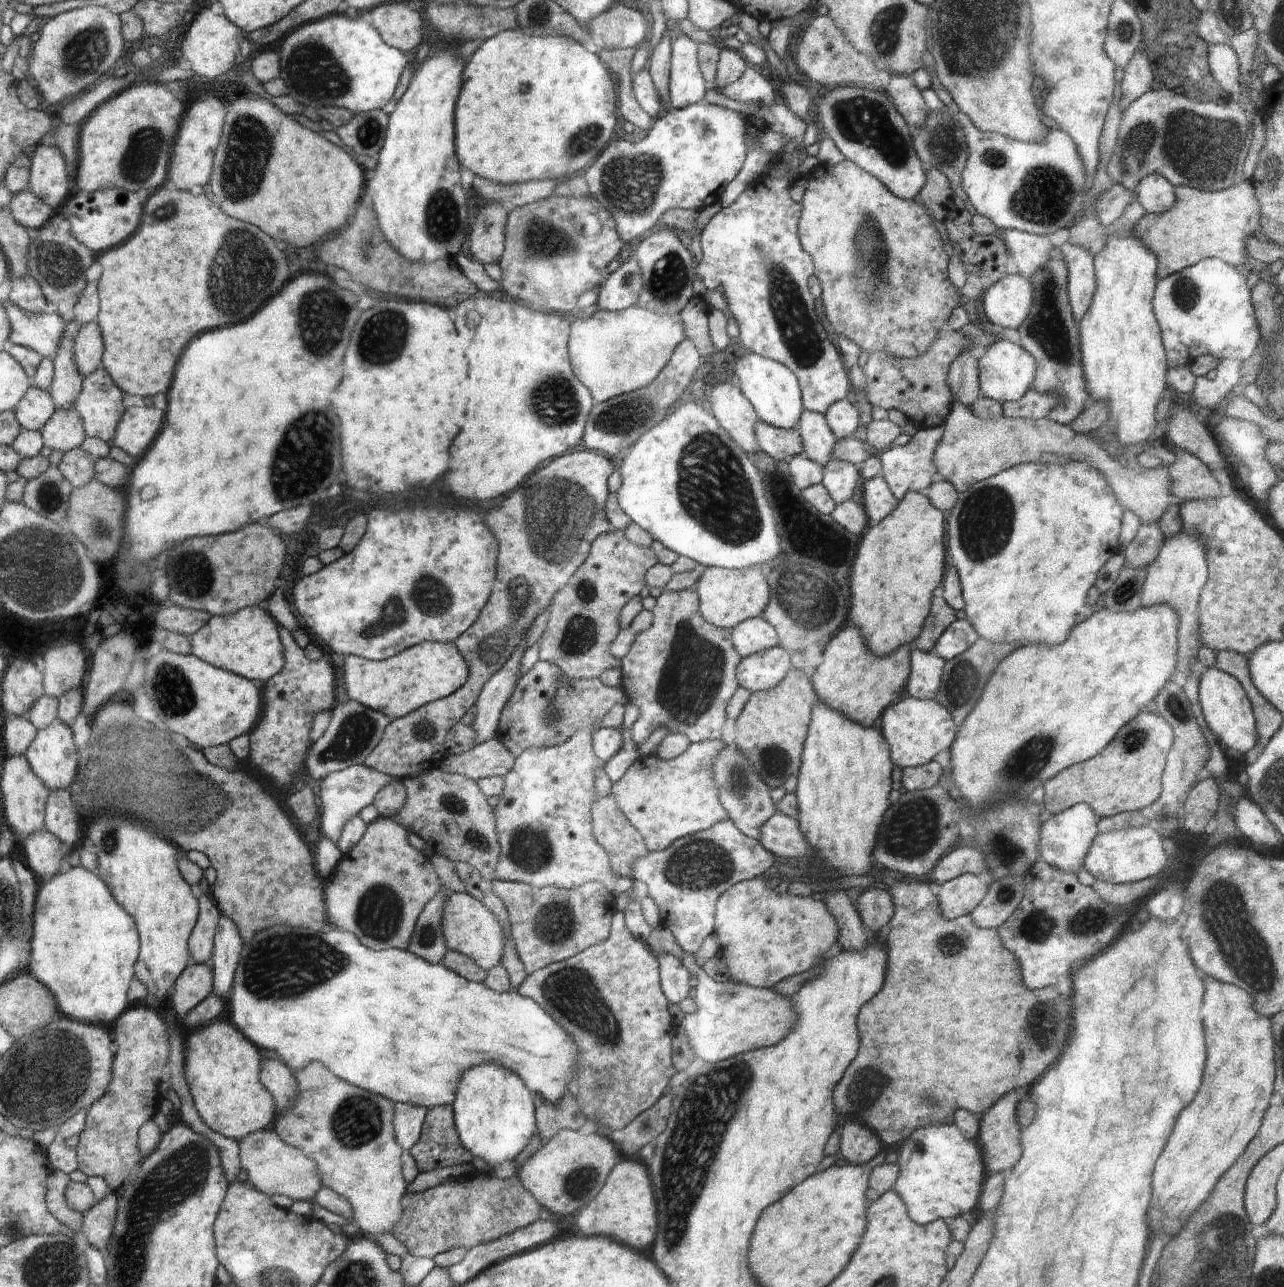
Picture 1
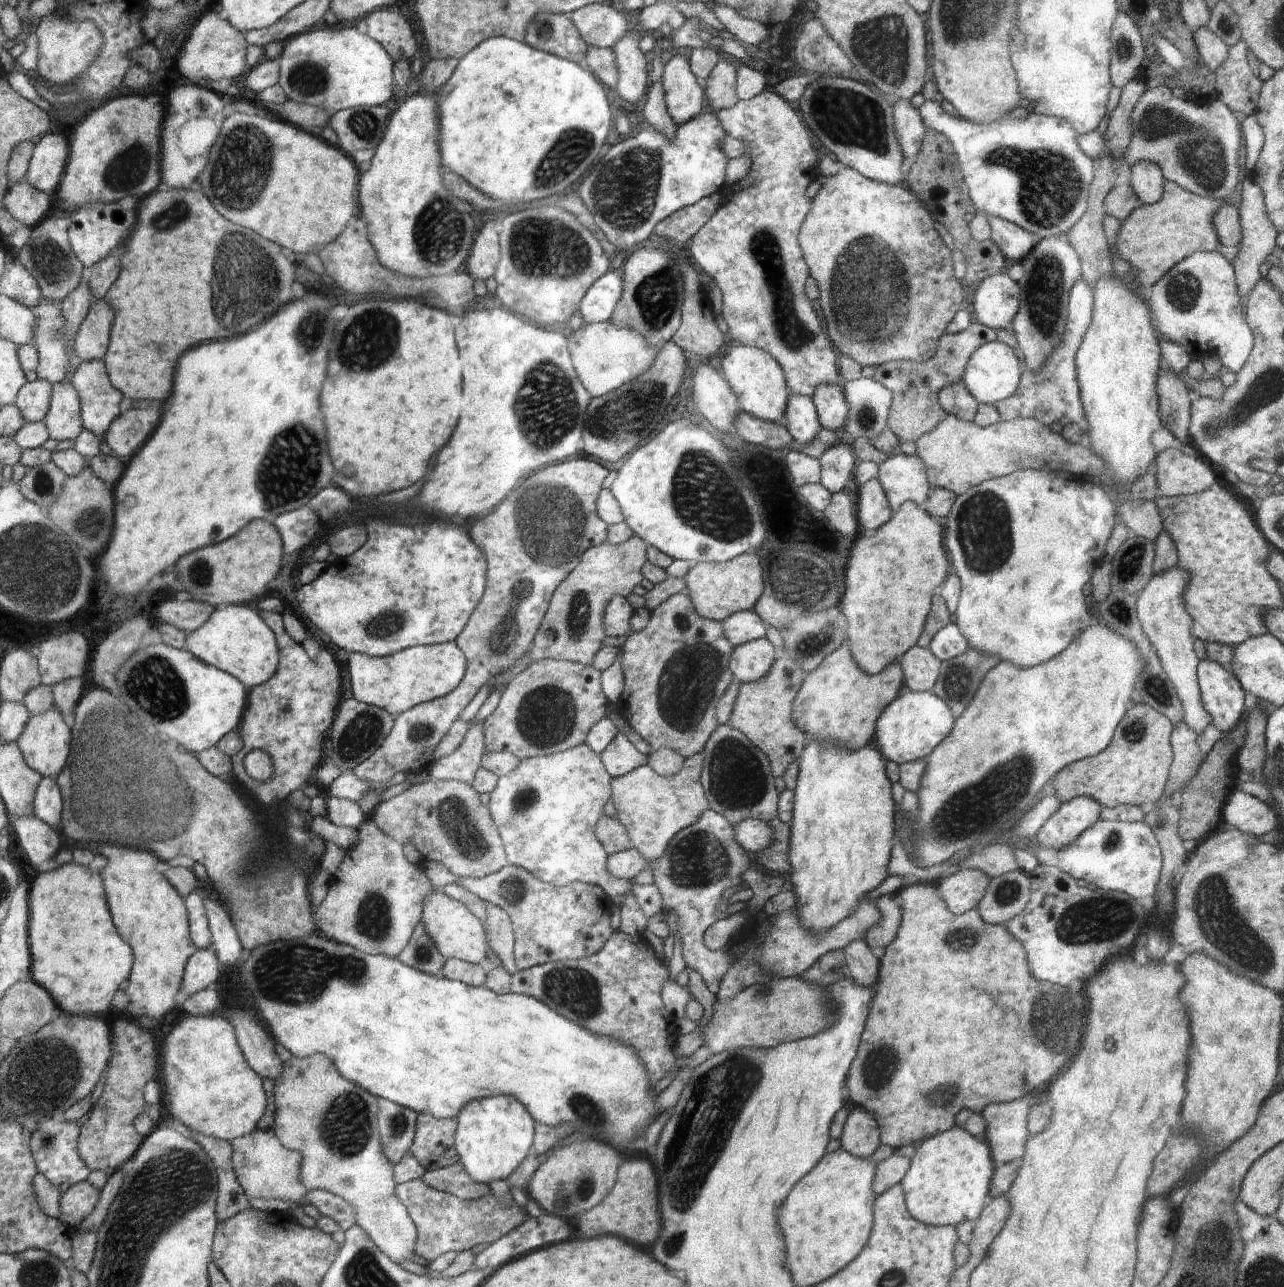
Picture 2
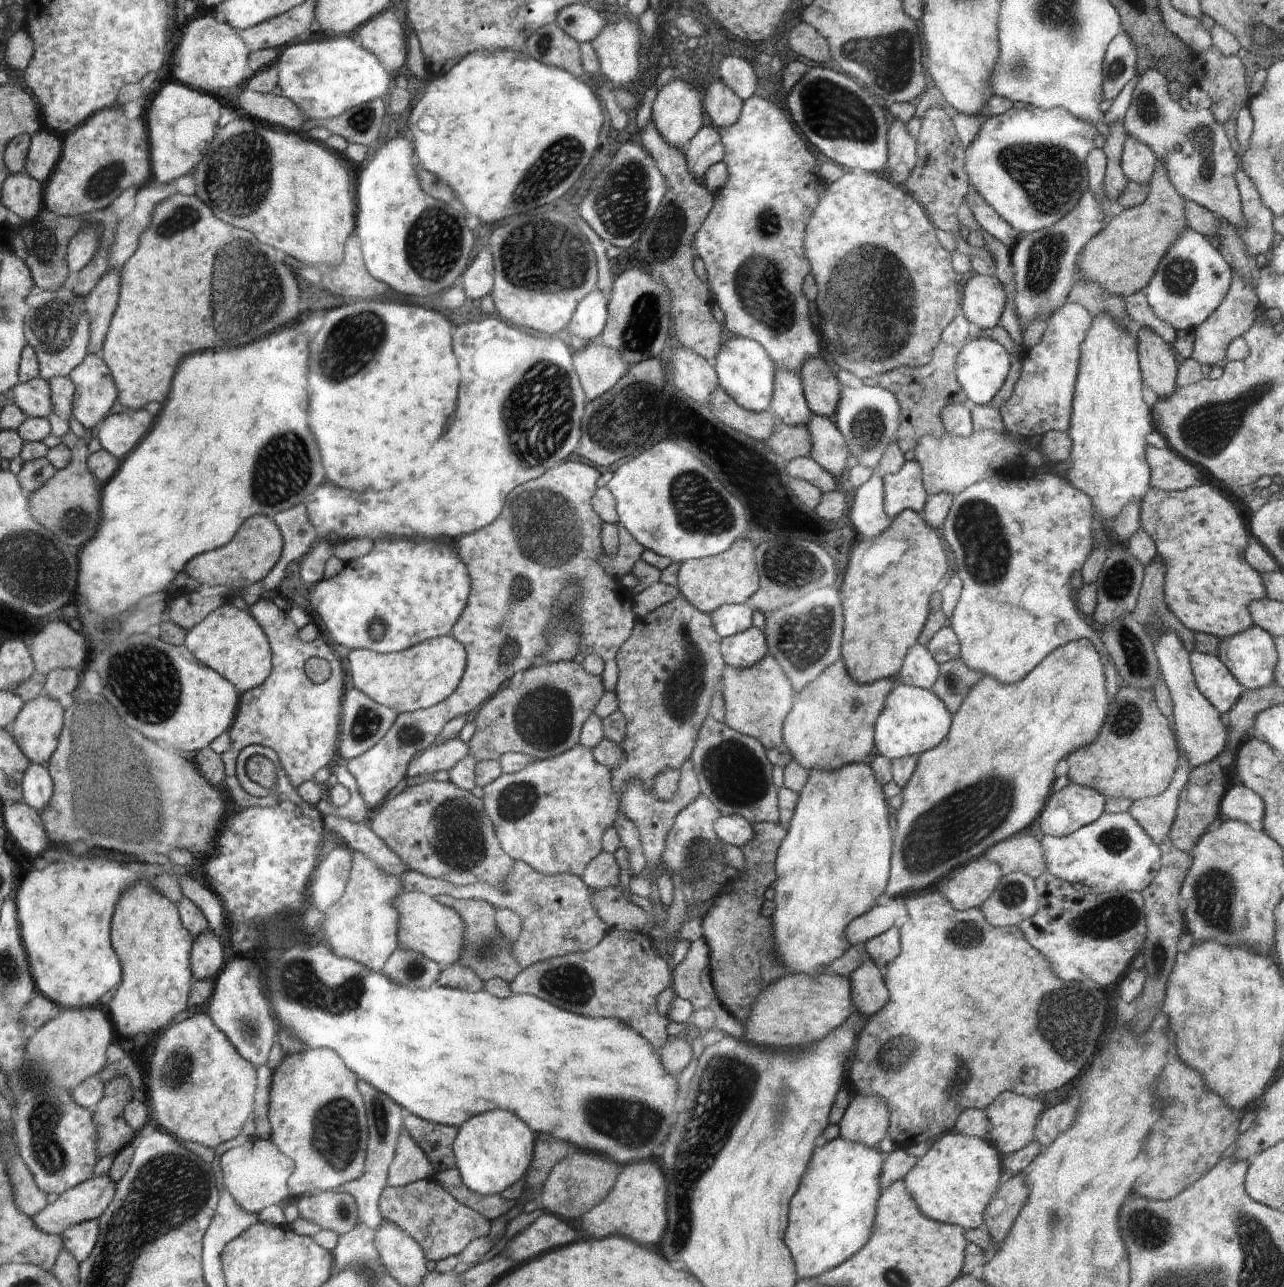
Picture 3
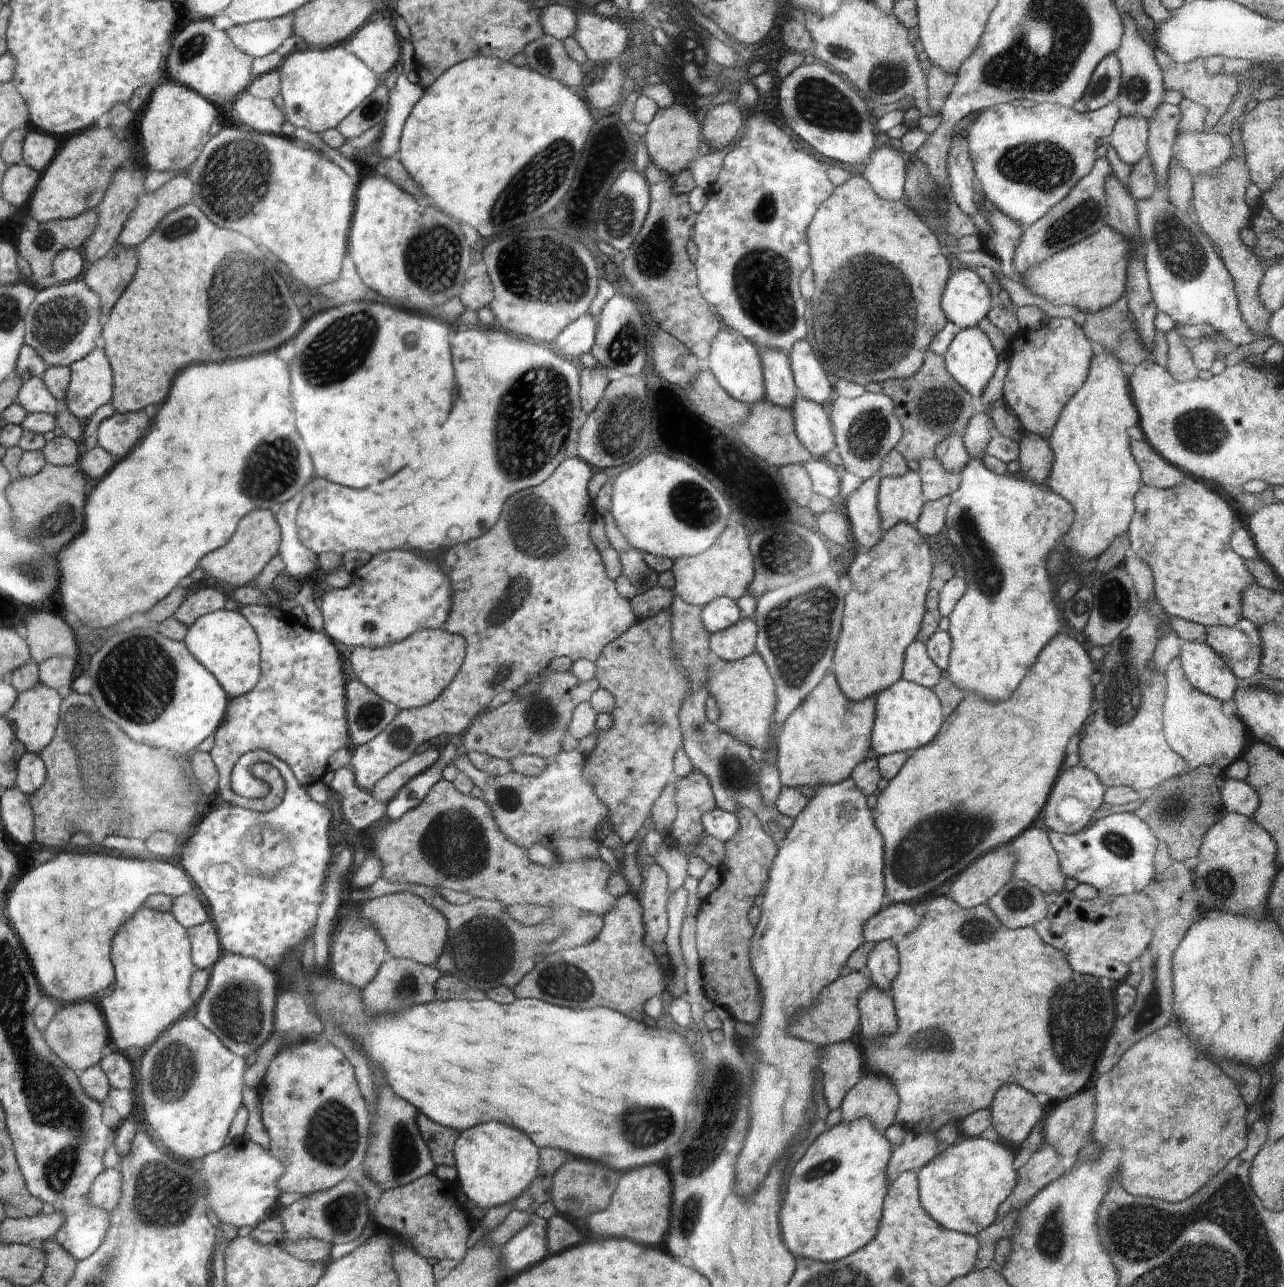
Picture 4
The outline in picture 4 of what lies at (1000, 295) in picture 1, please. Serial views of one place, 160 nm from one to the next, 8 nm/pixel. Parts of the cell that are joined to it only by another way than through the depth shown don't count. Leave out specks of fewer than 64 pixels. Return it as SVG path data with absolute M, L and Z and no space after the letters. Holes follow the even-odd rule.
M958 266L944 288L943 308L948 321L962 330L978 327L991 311L988 288L990 286L976 272Z

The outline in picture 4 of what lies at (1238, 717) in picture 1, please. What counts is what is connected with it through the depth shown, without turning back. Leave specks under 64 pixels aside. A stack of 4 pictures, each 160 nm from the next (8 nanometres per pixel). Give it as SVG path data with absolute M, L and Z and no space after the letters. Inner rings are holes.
M1183 642L1180 657L1186 678L1194 688L1222 703L1233 698L1239 684L1237 678L1209 644Z

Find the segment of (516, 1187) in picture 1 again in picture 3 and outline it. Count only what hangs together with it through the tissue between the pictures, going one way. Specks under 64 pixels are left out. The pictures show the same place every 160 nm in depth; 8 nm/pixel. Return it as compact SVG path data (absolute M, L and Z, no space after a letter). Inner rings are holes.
M434 1177L420 1179L403 1187L386 1185L379 1200L381 1220L397 1225L402 1231L415 1239L423 1249L427 1260L436 1262L464 1252L470 1240L487 1237L490 1222L484 1215L458 1204L448 1189L438 1186Z

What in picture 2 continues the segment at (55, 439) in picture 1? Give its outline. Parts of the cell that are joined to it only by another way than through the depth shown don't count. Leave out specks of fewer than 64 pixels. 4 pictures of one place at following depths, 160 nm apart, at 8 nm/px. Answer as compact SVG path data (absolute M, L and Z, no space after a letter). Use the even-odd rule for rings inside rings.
M66 380L55 384L51 409L44 421L49 426L51 438L58 441L76 440L82 434L82 431L86 429L83 421L81 396L73 381Z

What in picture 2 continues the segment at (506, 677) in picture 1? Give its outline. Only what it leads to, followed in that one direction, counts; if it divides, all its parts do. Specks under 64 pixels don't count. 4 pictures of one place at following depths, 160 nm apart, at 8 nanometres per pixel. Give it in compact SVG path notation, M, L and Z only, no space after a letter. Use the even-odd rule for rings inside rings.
M471 721L457 749L451 755L442 757L442 760L432 764L427 776L436 780L460 781L471 785L475 782L475 775L478 774L485 752L483 721Z

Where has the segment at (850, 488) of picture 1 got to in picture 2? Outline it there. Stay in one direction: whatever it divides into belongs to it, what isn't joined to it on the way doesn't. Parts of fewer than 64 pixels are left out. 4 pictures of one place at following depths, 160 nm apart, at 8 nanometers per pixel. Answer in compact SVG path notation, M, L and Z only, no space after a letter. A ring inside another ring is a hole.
M840 441L830 447L822 458L818 459L821 464L820 483L831 494L842 491L854 473L856 460L852 456L850 447Z

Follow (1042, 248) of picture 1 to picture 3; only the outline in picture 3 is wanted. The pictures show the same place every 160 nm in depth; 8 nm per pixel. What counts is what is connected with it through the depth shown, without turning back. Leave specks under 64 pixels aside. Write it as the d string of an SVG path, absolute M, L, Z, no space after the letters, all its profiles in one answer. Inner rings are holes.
M972 188L972 191L966 193L965 203L970 207L974 214L974 218L978 221L981 228L986 230L988 234L992 234L994 238L998 238L1002 244L1010 248L1014 248L1016 241L1010 235L1010 226L1006 219L1003 219L987 202L981 194L978 194Z

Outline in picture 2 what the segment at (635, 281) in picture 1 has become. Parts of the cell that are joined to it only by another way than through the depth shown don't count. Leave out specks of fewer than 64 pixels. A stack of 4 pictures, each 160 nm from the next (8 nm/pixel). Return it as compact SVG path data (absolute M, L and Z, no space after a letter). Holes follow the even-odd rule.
M620 271L602 275L598 284L591 284L590 290L579 304L579 312L584 324L607 323L615 312L623 295L623 276Z

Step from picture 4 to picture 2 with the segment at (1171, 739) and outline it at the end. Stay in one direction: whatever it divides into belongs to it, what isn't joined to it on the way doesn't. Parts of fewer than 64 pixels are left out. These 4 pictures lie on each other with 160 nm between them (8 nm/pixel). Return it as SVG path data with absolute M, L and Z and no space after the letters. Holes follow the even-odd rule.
M1178 566L1165 573L1153 575L1145 588L1136 596L1136 614L1144 634L1156 649L1157 659L1166 676L1176 689L1183 708L1183 721L1194 732L1201 735L1213 720L1202 704L1201 690L1197 681L1199 660L1193 647L1192 617L1185 611L1183 602L1184 589L1188 579L1191 580L1191 577Z

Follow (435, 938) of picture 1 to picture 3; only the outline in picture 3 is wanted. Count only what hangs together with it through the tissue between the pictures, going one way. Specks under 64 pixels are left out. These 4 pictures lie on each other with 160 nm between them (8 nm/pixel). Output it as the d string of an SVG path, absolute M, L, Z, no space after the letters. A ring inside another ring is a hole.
M398 949L379 973L401 987L427 989L439 979L442 966L423 954Z

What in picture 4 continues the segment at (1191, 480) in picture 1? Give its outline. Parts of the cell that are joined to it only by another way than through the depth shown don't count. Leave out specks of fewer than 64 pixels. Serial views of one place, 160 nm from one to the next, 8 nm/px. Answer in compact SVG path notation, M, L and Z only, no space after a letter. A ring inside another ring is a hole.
M1133 441L1130 444L1132 456L1142 472L1142 483L1160 488L1175 488L1182 484L1184 474L1174 464L1167 462L1148 441Z

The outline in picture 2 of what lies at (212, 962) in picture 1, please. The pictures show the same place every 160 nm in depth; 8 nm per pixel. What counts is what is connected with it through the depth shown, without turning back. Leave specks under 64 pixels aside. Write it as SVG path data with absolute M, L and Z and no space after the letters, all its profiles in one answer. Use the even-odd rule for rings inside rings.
M208 897L204 899L204 908L212 929L212 944L209 947L215 949L220 964L230 966L240 958L240 954L246 954L246 950L241 945L231 917L221 902Z

